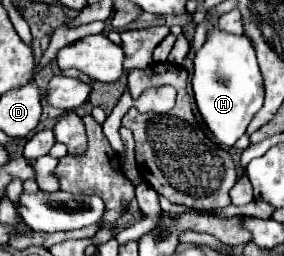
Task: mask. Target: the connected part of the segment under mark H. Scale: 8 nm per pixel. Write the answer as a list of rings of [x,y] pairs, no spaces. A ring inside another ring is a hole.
[[[215,26],[209,34],[205,44],[195,52],[193,58],[195,72],[193,72],[193,92],[197,108],[215,134],[217,142],[223,148],[231,148],[247,130],[253,116],[263,106],[263,76],[257,64],[255,48],[247,36],[237,36],[221,30]]]

